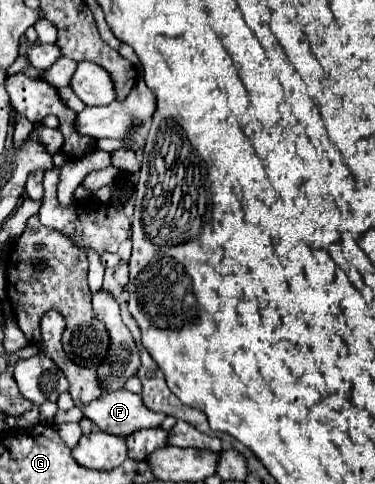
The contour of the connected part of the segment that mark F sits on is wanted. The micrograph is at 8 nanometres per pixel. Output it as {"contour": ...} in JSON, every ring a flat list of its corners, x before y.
{"contour":[[126,388,102,394,98,400,82,406,84,418,92,420,102,432,128,436,138,428,158,428,166,416,146,410,142,398]]}

